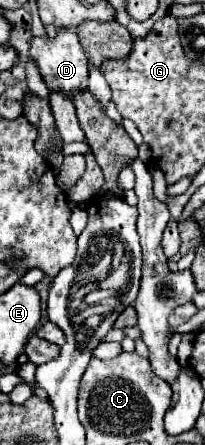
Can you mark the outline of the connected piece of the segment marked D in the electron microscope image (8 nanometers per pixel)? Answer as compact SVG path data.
M65 29L63 33L59 31L55 35L55 39L49 39L47 35L45 37L33 37L29 55L35 61L49 91L55 91L55 93L61 93L61 95L73 99L77 93L83 93L87 89L89 61L87 61L87 55L79 43L75 29Z

